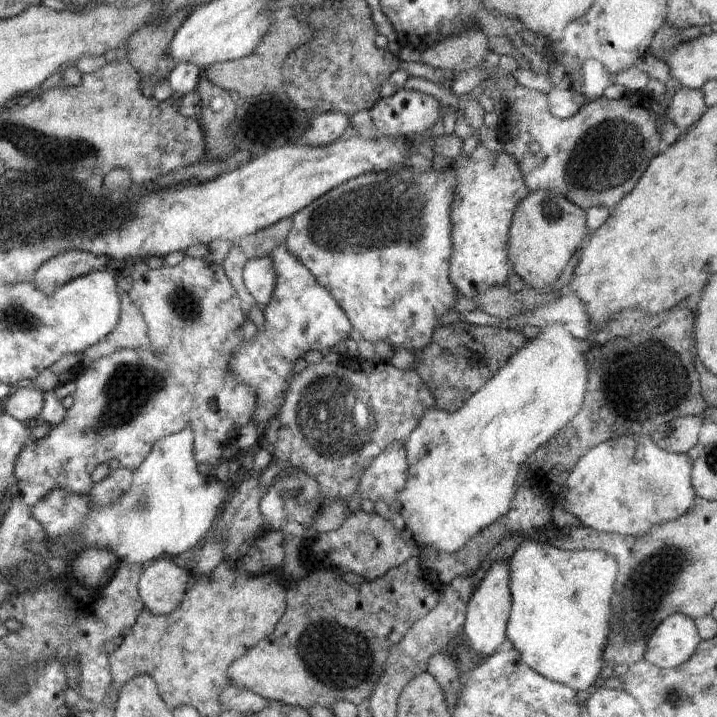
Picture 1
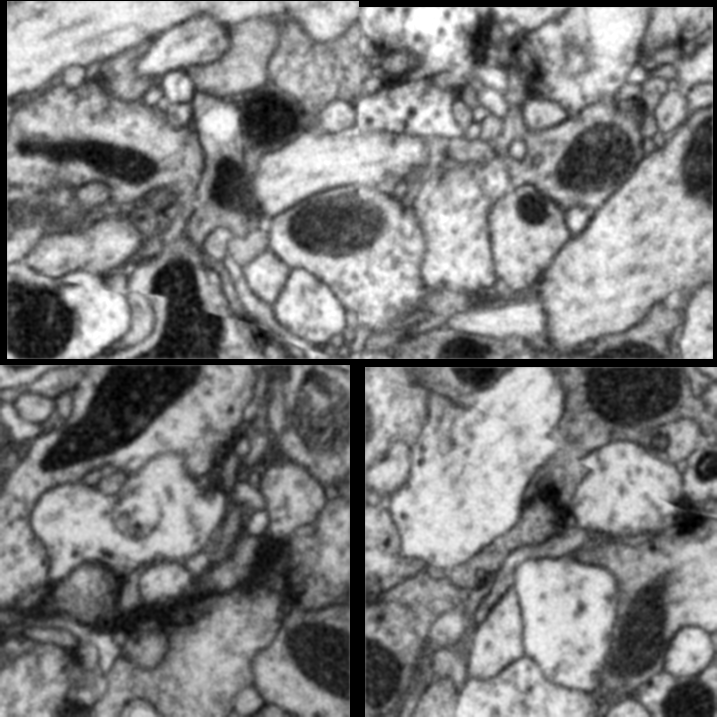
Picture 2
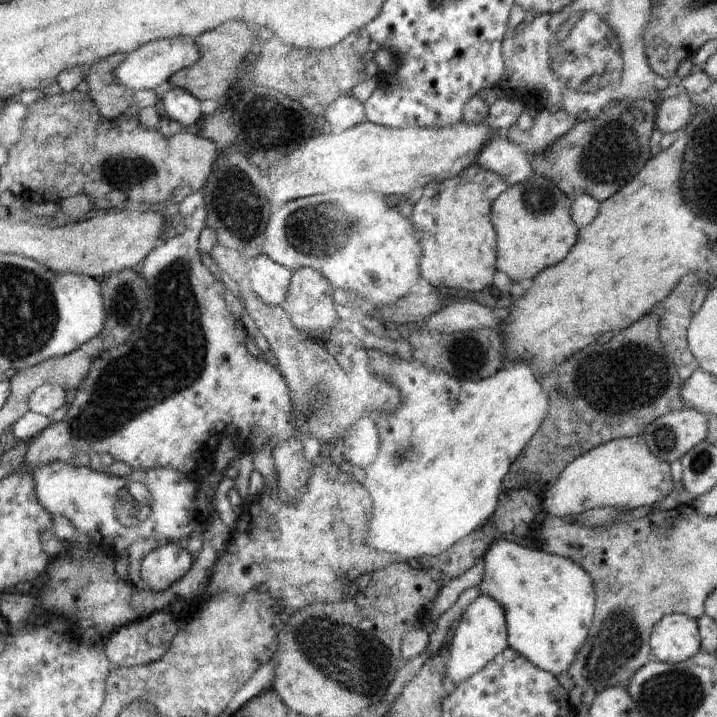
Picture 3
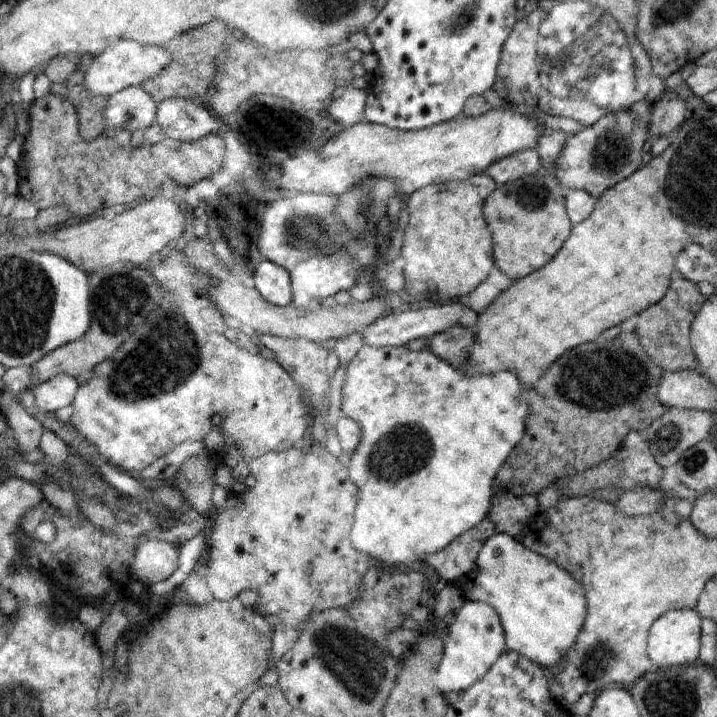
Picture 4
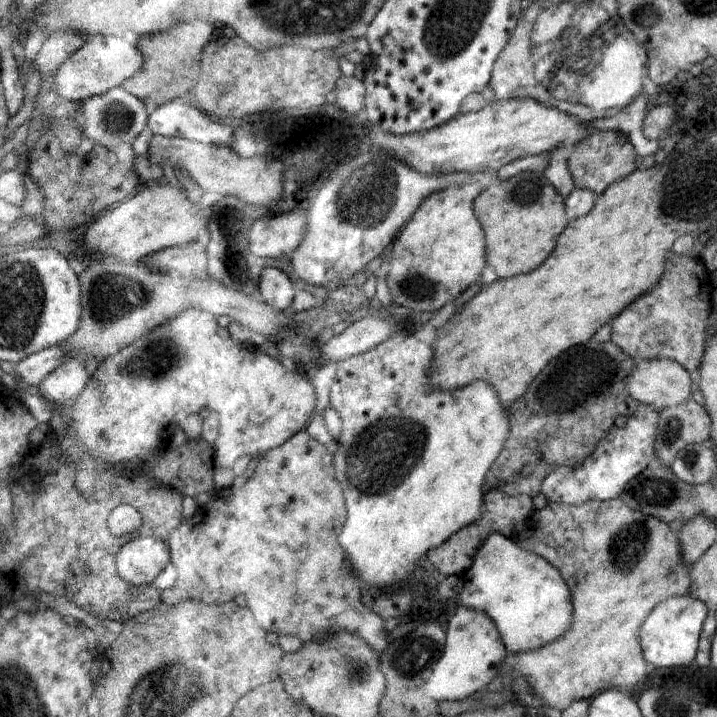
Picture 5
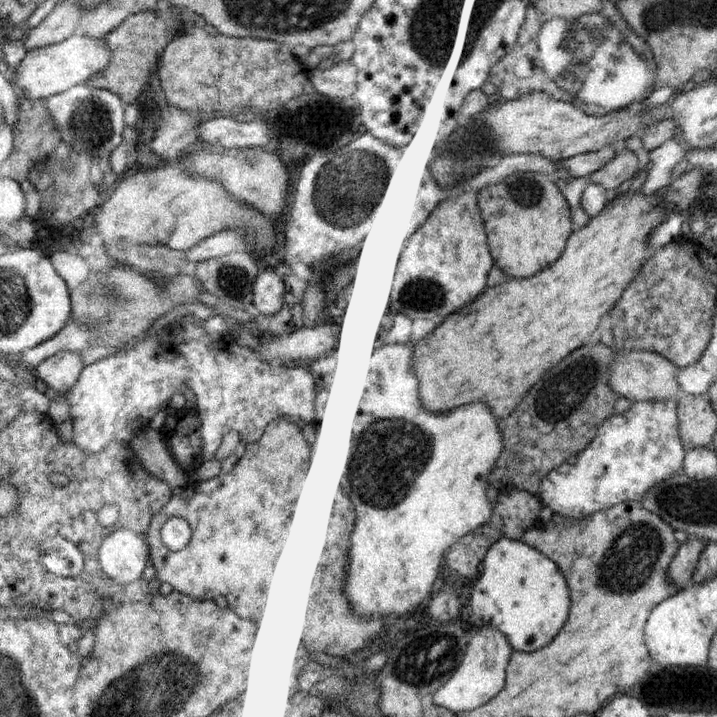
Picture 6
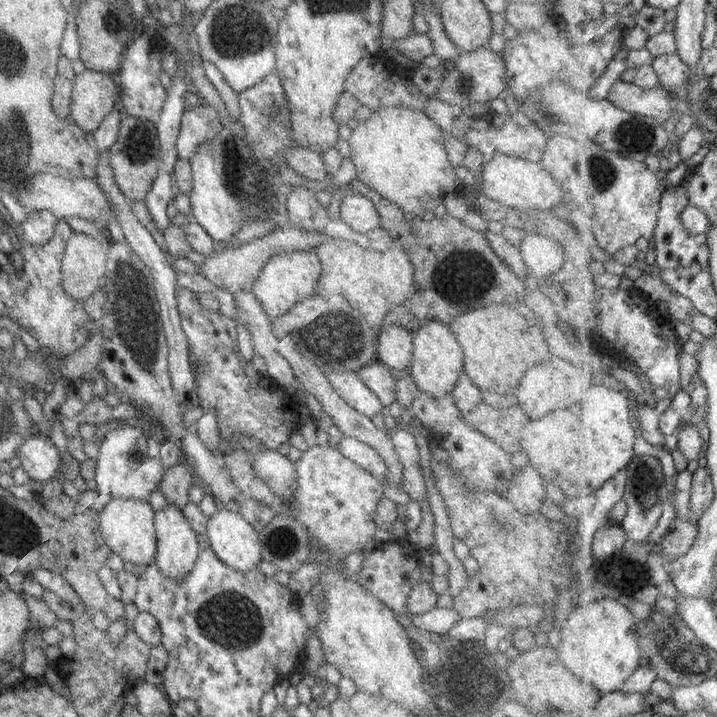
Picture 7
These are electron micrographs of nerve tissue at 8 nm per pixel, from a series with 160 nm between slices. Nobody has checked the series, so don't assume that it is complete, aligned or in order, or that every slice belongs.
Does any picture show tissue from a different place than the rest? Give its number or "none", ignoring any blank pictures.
7

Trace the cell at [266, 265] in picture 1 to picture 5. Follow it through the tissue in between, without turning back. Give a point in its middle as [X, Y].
[277, 288]

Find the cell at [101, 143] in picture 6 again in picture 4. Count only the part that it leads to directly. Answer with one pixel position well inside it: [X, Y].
[134, 108]

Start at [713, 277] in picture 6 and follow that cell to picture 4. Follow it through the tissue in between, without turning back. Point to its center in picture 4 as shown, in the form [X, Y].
[664, 330]

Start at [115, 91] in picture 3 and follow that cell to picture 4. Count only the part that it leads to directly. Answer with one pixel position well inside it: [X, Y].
[91, 108]

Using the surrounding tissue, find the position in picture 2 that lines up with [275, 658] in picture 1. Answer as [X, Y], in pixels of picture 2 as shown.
[274, 667]

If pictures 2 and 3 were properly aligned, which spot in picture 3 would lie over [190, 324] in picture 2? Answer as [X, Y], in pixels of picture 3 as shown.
[175, 320]

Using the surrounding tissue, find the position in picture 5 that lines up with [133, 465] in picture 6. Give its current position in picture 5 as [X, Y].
[144, 468]

